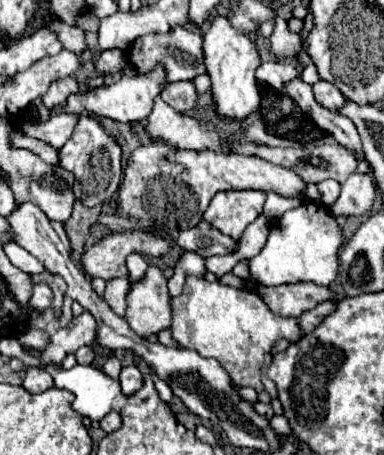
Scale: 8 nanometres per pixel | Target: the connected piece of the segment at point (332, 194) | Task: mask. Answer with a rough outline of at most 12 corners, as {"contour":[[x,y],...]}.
{"contour":[[337,180],[317,184],[321,202],[333,206],[339,198],[341,184]]}

